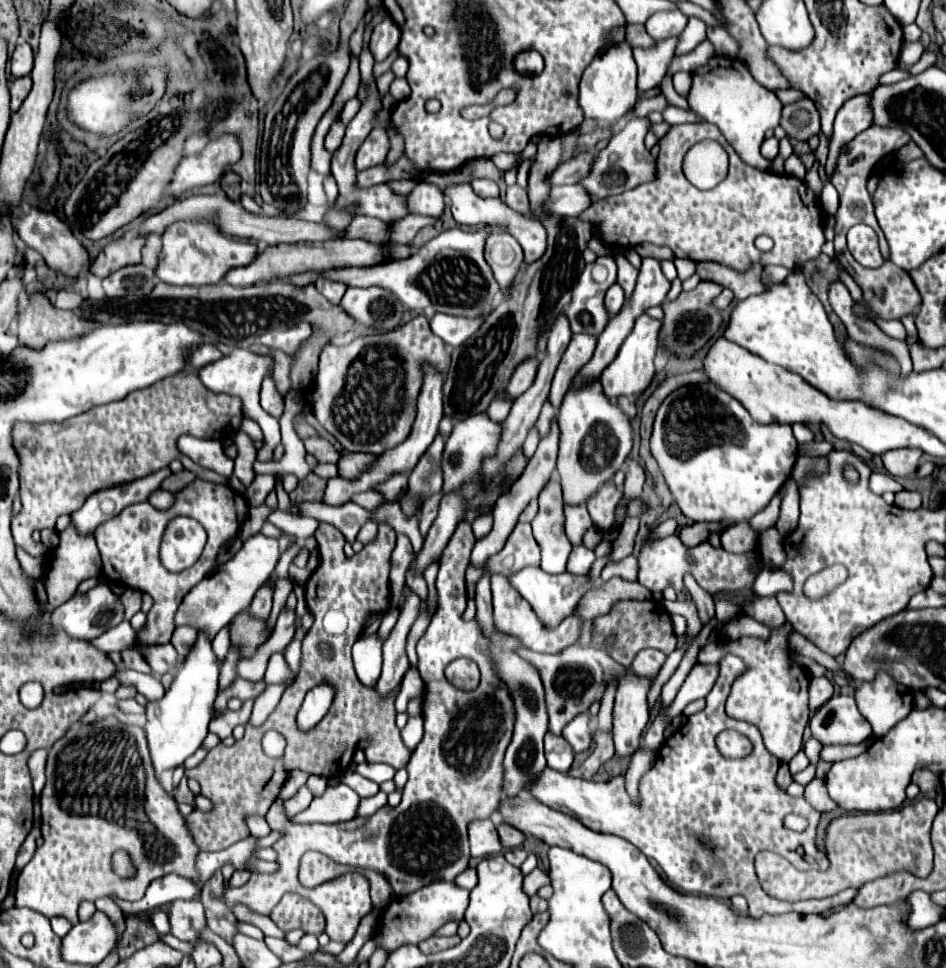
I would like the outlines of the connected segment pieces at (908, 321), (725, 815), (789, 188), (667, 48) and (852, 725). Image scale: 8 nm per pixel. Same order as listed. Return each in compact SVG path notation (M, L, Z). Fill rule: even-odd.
M915 312L903 316L903 318L901 318L901 324L905 326L907 334L911 334L909 340L907 340L907 344L913 344L913 342L915 342L915 336L917 336L917 328L915 328Z
M725 654L719 662L719 678L713 686L713 690L707 694L707 706L689 716L687 722L671 736L665 740L661 746L655 764L651 770L647 770L641 780L639 780L639 802L633 802L633 798L625 790L625 776L615 776L611 782L593 782L593 780L583 780L583 778L573 778L569 774L545 768L541 778L531 786L531 794L545 806L553 810L561 810L563 814L575 816L581 824L595 832L603 834L613 834L619 838L625 838L627 842L635 844L649 860L655 860L661 870L665 872L667 880L685 894L701 894L709 898L719 898L719 900L729 900L735 894L741 894L749 902L749 916L751 918L761 918L765 914L783 914L783 912L799 912L799 914L827 914L829 910L837 908L839 904L849 904L853 902L853 896L857 890L843 890L831 898L825 900L803 900L803 902L781 902L771 896L767 896L757 880L755 874L755 854L761 850L777 852L779 856L787 858L797 870L827 870L829 862L825 852L817 848L817 824L821 818L821 812L817 812L805 796L789 796L785 790L781 790L775 782L779 760L765 748L759 728L751 722L743 722L737 718L727 716L725 712L725 700L727 694L731 692L731 684L735 682L737 676L741 676L747 670L743 658L735 654ZM723 730L737 730L739 734L747 736L753 744L753 750L749 756L743 758L725 758L715 740ZM789 814L801 814L809 820L809 828L805 832L791 832L783 826L783 818Z
M709 122L671 126L668 133L659 140L659 146L661 146L661 152L659 152L659 160L657 160L657 176L653 182L645 182L643 186L637 186L629 192L595 202L579 216L581 220L595 224L601 240L609 248L633 248L637 244L649 242L649 244L657 244L657 246L669 246L677 258L689 258L693 262L719 262L719 264L731 266L733 270L737 270L741 274L743 274L743 270L749 270L751 264L763 264L763 266L779 264L779 266L789 268L789 272L801 272L805 262L819 258L821 246L825 244L825 234L823 234L825 218L823 218L823 210L819 206L819 198L803 180L793 178L793 176L779 176L779 174L773 174L767 170L747 166L739 156L735 156L737 152L723 138L723 134L719 134L719 128ZM707 138L717 140L727 150L729 174L719 186L703 192L703 190L697 190L685 178L681 166L683 166L683 158L689 152L689 148L701 140L707 140ZM759 234L765 234L775 242L771 252L759 252L755 248L753 242Z
M667 38L655 42L655 46L651 48L633 48L633 58L639 68L639 80L637 80L639 90L651 90L661 84L665 70L675 56L677 44L679 38Z
M833 696L811 716L809 728L821 744L859 744L871 736L871 724L857 710L853 696Z

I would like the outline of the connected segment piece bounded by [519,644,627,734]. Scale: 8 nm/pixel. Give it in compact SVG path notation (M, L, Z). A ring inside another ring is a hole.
M571 646L563 650L557 656L551 654L539 654L529 648L519 648L519 656L527 662L531 662L537 672L541 674L541 680L545 684L545 702L547 702L547 714L549 714L549 732L561 734L563 726L575 718L575 714L585 712L593 700L601 700L605 684L609 676L619 678L627 672L627 668L613 662L605 652L601 652L595 646ZM549 664L549 668L547 668Z

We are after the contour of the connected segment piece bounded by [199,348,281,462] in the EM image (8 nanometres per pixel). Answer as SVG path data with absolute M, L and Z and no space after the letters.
M235 348L229 356L223 356L221 360L205 366L199 370L199 380L213 392L223 392L223 394L229 394L229 396L237 396L241 398L241 404L243 404L243 416L245 418L251 418L255 420L261 430L263 430L263 436L265 436L265 446L257 452L257 460L261 462L269 462L273 458L273 450L277 444L281 444L281 432L279 432L279 420L269 416L261 406L257 406L257 400L259 400L259 392L261 392L261 384L263 380L273 374L273 364L275 360L271 356L257 356L249 350L241 350L241 348Z

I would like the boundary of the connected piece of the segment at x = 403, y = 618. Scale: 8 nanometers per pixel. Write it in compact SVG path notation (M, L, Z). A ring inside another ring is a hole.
M411 594L405 600L405 608L403 608L391 636L383 644L383 672L381 672L381 678L375 686L375 690L381 698L389 696L393 690L399 688L401 678L409 668L409 660L405 654L405 640L407 640L407 634L409 634L413 620L417 618L419 602L421 600L415 594Z

